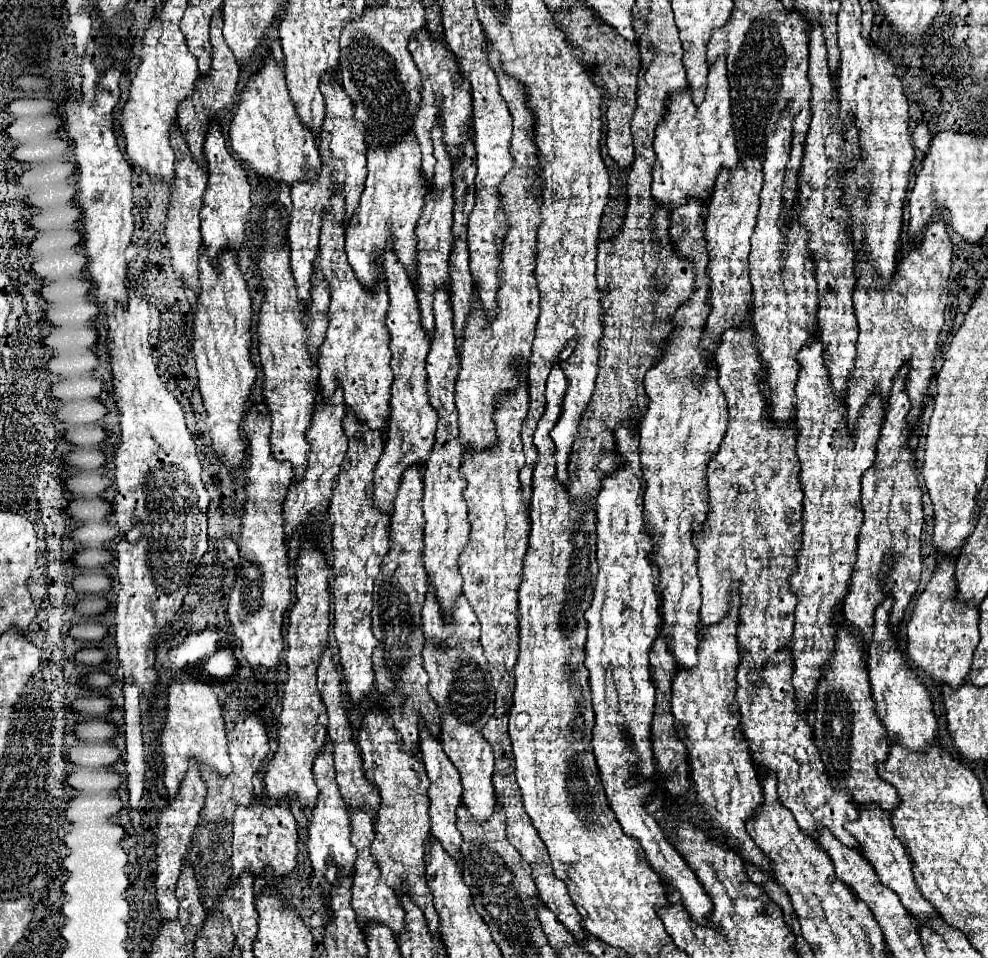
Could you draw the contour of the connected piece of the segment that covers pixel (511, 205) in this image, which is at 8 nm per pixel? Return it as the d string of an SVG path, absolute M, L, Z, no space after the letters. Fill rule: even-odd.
M490 47L490 65L498 73L500 93L510 107L510 115L514 119L514 135L512 135L512 157L514 167L500 183L500 193L504 199L504 211L508 211L508 219L512 219L504 249L502 249L502 265L500 265L500 281L502 287L498 291L500 311L498 317L488 323L478 299L472 303L472 313L464 327L464 345L460 355L460 373L456 379L456 409L458 409L458 425L460 425L460 441L464 453L482 453L492 451L498 445L494 411L500 393L516 391L520 385L528 385L528 359L532 351L536 321L538 321L538 291L536 279L532 275L534 255L536 255L536 227L540 225L538 217L538 199L534 191L540 191L540 183L532 175L532 163L536 163L536 147L532 143L532 113L526 109L526 95L514 79L506 77L498 67L498 51Z

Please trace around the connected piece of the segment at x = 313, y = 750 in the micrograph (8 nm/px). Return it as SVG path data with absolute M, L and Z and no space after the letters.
M302 543L302 551L296 563L296 603L290 615L288 627L288 681L284 687L282 715L280 715L280 733L278 733L278 751L272 757L268 771L264 775L266 793L272 801L294 799L304 809L316 807L318 787L314 783L312 765L322 747L328 741L326 735L326 711L316 687L318 661L326 649L328 625L330 625L330 593L328 593L328 565L322 551L314 549L310 543Z

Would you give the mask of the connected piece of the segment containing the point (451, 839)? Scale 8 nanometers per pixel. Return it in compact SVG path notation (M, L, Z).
M420 727L420 749L422 749L422 761L426 765L426 773L430 777L430 789L428 789L428 797L430 797L430 819L432 819L432 837L438 839L444 847L444 851L454 859L460 861L460 843L462 843L462 835L456 829L456 809L460 807L462 801L462 783L460 783L460 775L456 771L456 767L452 765L452 761L448 759L448 755L442 749L442 743L438 739L432 739L432 735L428 735L428 731L424 731L424 727Z

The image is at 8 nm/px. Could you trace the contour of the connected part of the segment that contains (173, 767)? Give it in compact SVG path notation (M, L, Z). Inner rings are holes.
M182 679L182 681L172 683L168 687L166 721L164 721L164 731L160 735L160 741L162 741L164 763L166 763L164 785L168 789L168 801L176 799L180 783L188 771L190 759L198 761L200 765L208 765L218 775L230 775L232 773L226 727L224 727L220 703L218 703L218 697L212 691L212 687L206 683Z

